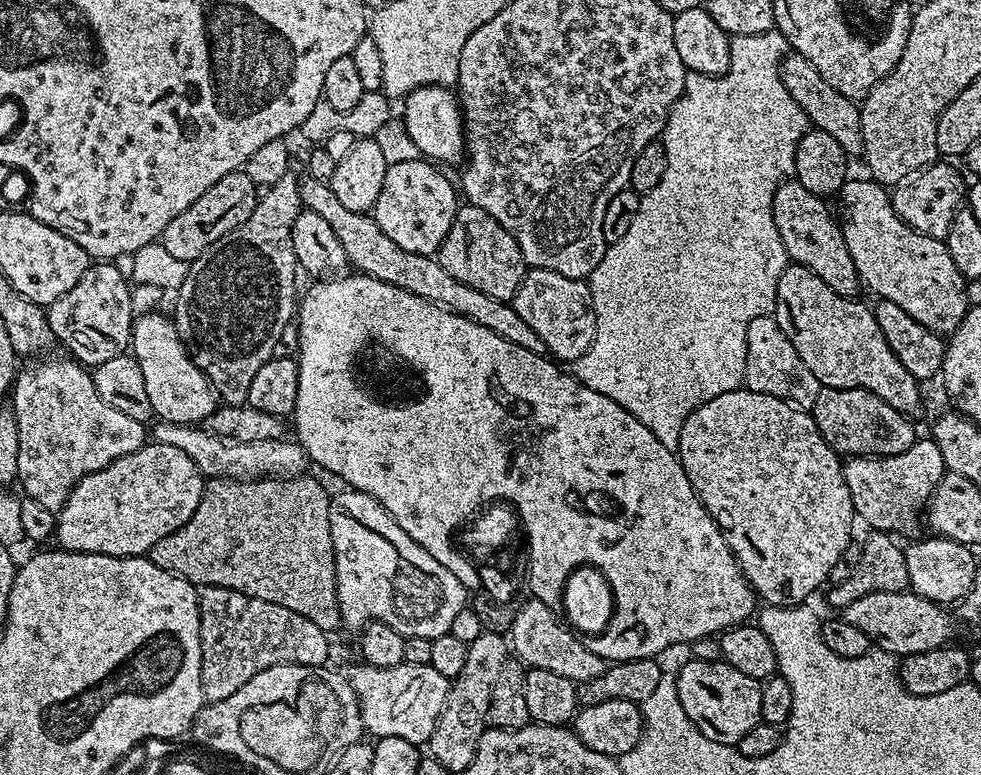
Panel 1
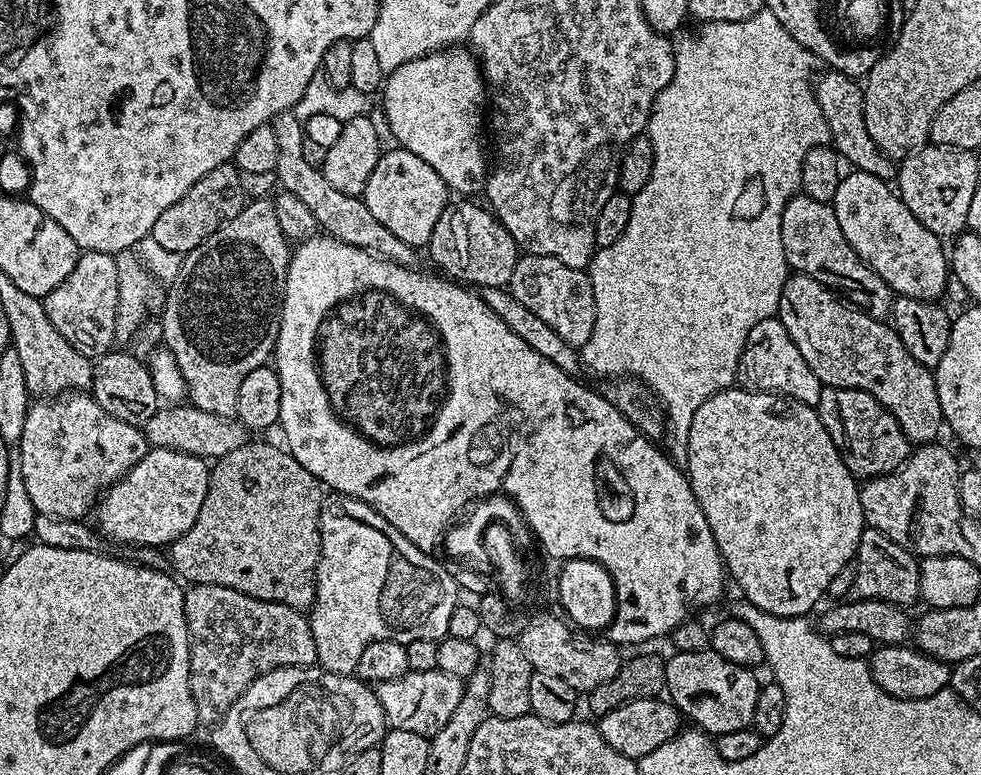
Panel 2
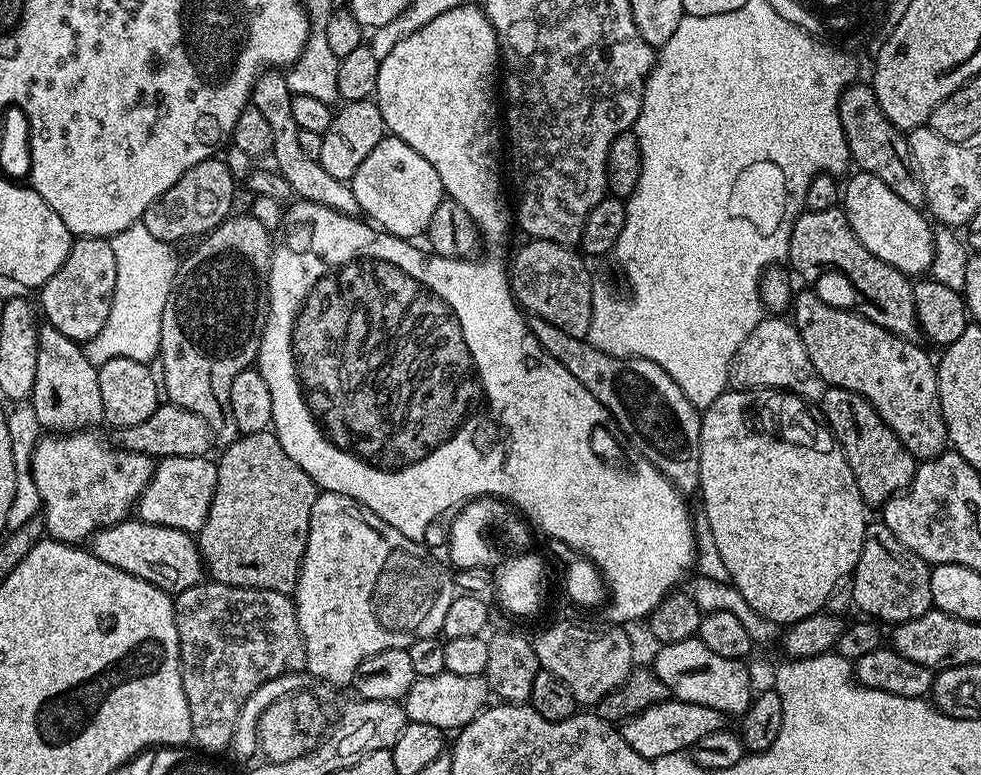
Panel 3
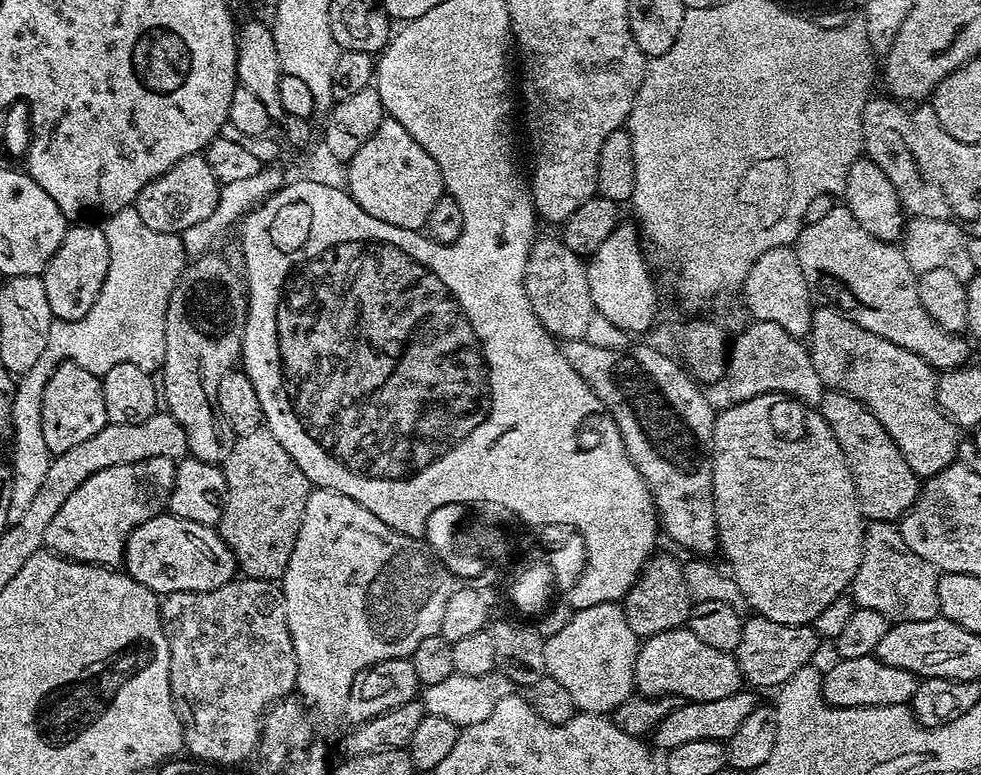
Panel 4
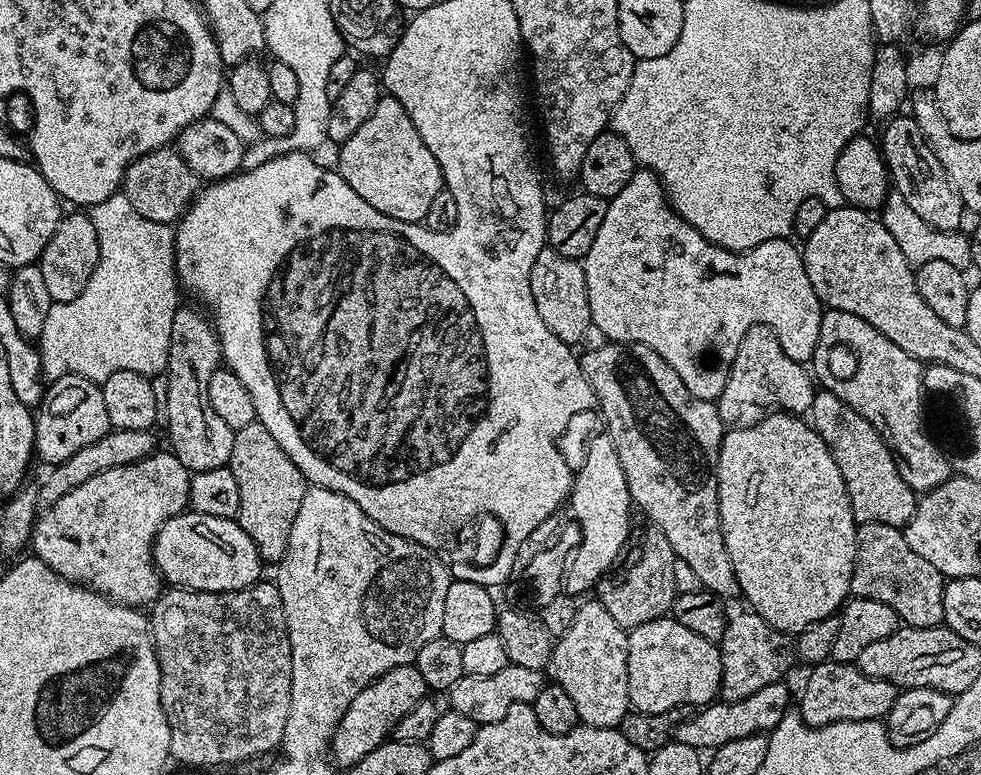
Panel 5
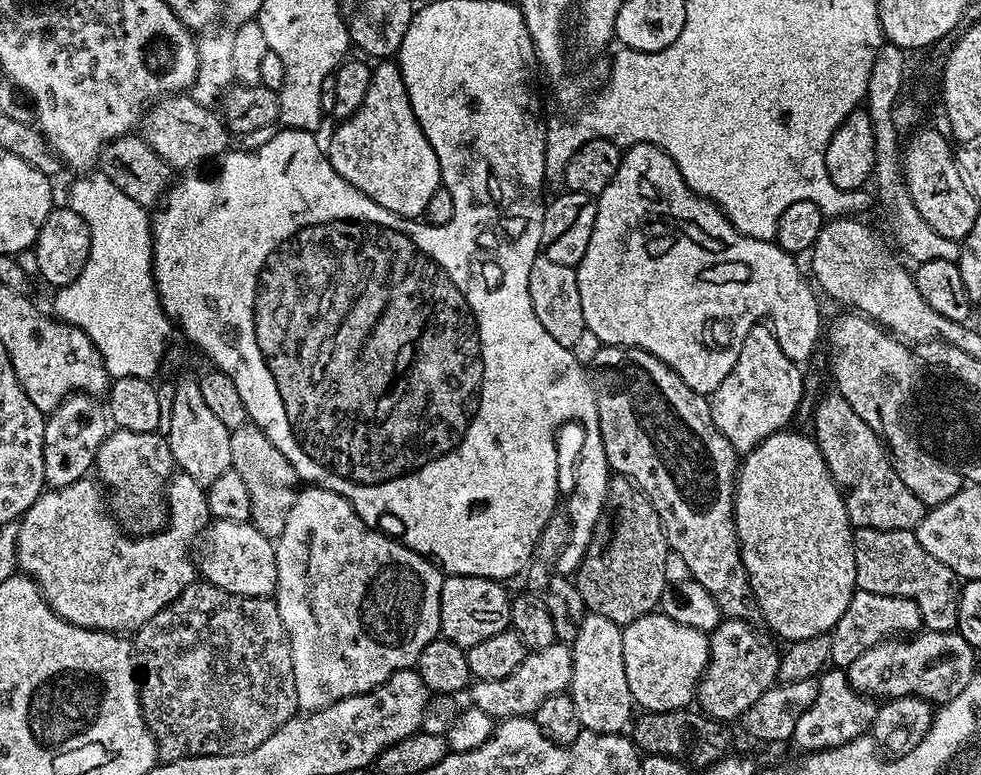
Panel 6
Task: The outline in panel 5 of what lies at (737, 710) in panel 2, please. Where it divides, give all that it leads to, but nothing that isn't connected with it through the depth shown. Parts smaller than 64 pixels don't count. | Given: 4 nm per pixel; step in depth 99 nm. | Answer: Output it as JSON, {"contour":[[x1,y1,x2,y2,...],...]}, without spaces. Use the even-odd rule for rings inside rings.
{"contour":[[671,615,660,616,657,620,642,622,642,626,631,629,628,632,628,702,637,712,646,714,662,714,670,711,671,708,683,709,684,704,696,704,695,706,707,706,720,696,720,683,722,682,722,658,720,657,719,647,713,641,702,638,702,634,694,634,682,622,672,619]]}

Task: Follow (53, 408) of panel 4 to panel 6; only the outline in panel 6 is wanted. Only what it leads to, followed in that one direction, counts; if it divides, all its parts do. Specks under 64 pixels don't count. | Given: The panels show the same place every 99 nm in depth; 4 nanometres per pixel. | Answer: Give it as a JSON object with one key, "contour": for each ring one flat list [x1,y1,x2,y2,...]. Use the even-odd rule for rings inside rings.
{"contour":[[73,392,64,397,52,412,47,413,44,421,44,483,48,488,70,486,85,479,93,471,98,446,107,438,110,421,105,405,97,397,87,396,84,392]]}

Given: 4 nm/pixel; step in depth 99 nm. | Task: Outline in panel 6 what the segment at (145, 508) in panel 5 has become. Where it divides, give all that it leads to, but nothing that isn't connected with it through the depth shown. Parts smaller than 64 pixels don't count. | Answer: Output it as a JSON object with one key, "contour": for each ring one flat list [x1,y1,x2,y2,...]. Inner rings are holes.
{"contour":[[177,471,166,485,166,499,168,524,176,527,176,532,161,530,137,538,117,524,106,503,105,493,95,479,85,478,70,486,48,488,40,493,34,506,30,506,30,510,26,510,18,521,20,529,16,562,19,571,39,586,45,602,52,607,54,614,66,622,99,632,135,633,137,628,150,622,158,610,177,600,182,590,198,580,197,563,190,549,196,536,210,520,205,485,194,482,190,474]]}

